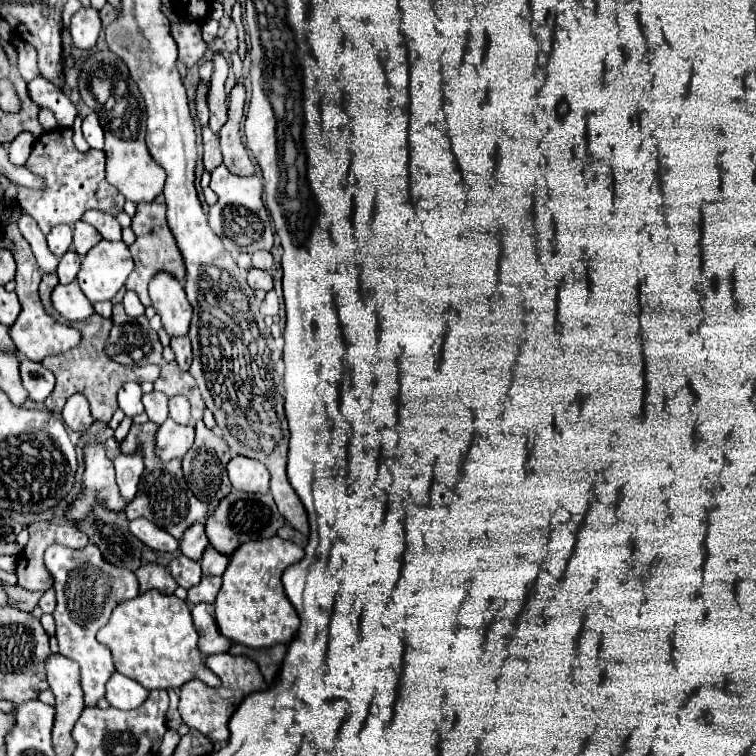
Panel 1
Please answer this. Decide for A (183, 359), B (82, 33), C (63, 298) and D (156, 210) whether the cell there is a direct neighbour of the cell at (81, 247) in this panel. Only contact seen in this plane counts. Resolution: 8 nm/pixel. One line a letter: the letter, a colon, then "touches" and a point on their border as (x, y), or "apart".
A: apart
B: apart
C: apart
D: apart

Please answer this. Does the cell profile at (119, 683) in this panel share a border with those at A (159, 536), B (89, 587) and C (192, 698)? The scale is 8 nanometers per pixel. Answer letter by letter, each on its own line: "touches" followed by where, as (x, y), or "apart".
A: apart
B: touches (106, 684)
C: apart

